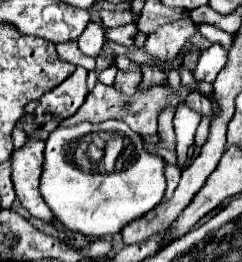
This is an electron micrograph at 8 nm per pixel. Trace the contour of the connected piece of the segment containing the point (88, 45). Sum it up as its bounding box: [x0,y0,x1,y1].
[79,24,105,52]

